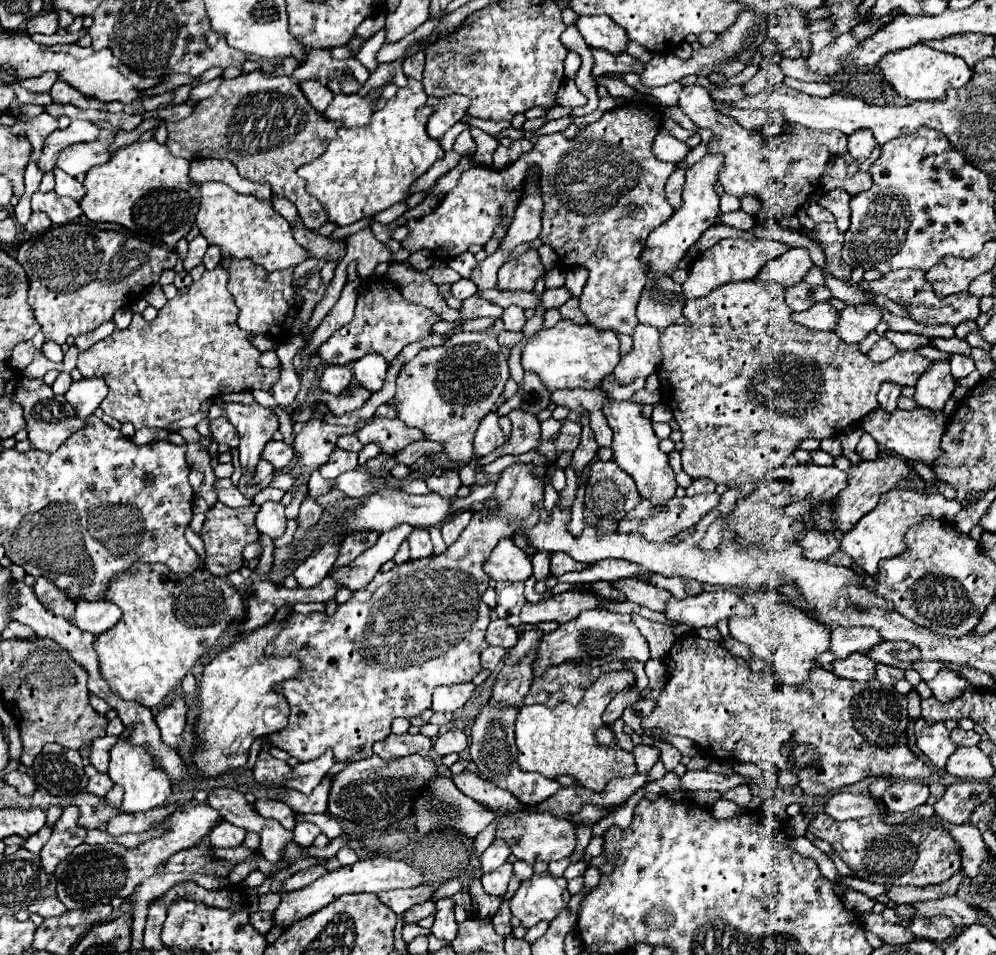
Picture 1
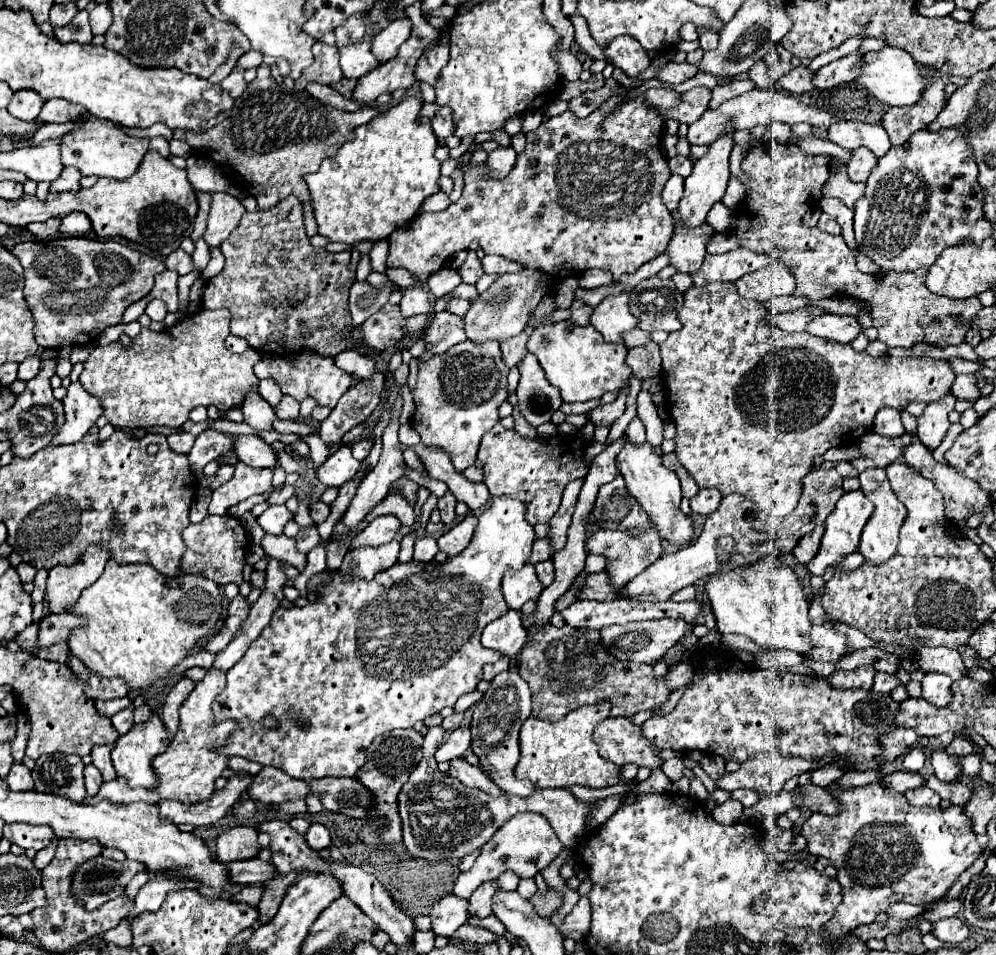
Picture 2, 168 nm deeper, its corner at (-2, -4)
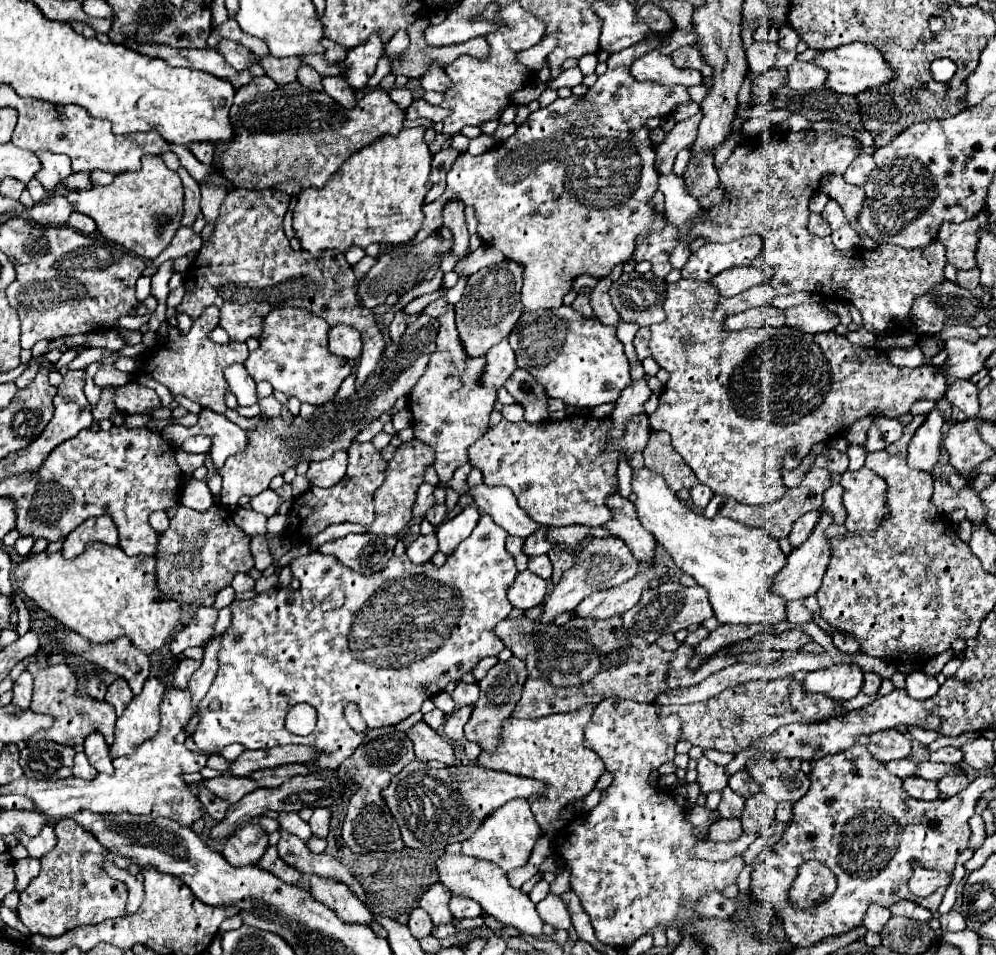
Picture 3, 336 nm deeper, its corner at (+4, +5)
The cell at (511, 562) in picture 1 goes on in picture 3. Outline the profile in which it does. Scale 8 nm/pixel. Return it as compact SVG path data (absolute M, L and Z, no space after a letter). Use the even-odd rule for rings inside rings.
M523 571L517 575L515 583L509 587L507 595L509 595L509 601L513 607L527 611L527 609L543 603L545 595L547 595L547 583L543 579L539 579L537 575L533 575L531 571Z

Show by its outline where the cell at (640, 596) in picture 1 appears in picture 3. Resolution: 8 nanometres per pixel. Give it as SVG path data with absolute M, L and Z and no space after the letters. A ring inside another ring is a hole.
M555 545L549 553L549 561L553 565L553 577L551 579L553 579L553 583L557 583L563 575L563 571L567 571L575 563L575 557L571 553L563 551L559 545Z

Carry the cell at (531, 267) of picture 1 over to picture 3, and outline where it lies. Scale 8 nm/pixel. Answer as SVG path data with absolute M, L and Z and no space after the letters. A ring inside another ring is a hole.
M501 261L493 267L483 267L469 277L465 295L455 305L455 325L467 357L485 355L493 345L497 345L511 333L515 321L523 311L523 305L519 301L523 283L521 275L523 269L515 261Z

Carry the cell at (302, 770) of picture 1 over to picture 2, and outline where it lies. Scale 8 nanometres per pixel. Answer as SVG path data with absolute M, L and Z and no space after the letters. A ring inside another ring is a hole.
M267 766L263 768L249 786L249 798L267 802L267 804L283 804L289 800L305 800L309 796L309 782L297 780L285 774L281 768Z

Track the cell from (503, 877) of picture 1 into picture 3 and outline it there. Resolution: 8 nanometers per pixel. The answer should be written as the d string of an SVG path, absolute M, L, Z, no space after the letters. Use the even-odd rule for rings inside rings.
M451 897L449 911L457 919L463 919L463 917L479 917L483 913L483 909L479 907L479 903L475 903L473 899L463 899L463 897Z

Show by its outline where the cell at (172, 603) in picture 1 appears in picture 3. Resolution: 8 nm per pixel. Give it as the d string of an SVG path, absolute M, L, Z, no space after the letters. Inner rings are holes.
M89 543L89 547L77 555L75 559L63 559L61 551L57 553L29 553L15 569L15 585L31 599L37 607L47 611L55 621L63 623L65 629L71 629L91 643L105 643L117 637L127 635L131 643L145 651L147 655L161 649L171 637L179 617L181 605L175 599L167 599L155 587L155 557L151 555L135 555L129 557L121 547L111 547L103 543Z

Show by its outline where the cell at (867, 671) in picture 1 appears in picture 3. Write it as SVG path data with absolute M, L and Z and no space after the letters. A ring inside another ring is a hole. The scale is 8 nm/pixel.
M831 665L807 673L803 687L809 693L823 693L835 701L847 701L861 691L863 671L859 665Z

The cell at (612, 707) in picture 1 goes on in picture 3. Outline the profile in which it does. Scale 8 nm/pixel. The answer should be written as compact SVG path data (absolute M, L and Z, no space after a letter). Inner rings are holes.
M515 617L515 619L503 619L501 623L497 623L493 631L505 643L505 647L511 649L515 657L527 663L527 669L529 669L529 677L527 677L523 695L513 711L513 717L519 717L519 719L547 717L553 713L571 713L591 703L593 695L595 695L595 705L607 697L619 697L619 699L629 699L629 701L639 701L639 703L653 703L655 695L667 693L675 687L687 687L687 685L701 683L711 674L738 661L737 656L727 655L725 651L721 650L695 673L687 671L687 659L691 659L691 653L695 653L693 647L689 647L687 643L681 643L677 651L663 651L657 643L647 643L645 639L639 639L639 635L629 635L623 629L621 617L611 617L605 621L571 617L571 621L563 627L537 625L531 619Z

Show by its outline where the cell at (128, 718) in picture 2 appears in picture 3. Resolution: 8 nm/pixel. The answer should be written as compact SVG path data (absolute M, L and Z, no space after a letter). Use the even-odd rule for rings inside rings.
M115 679L109 689L107 689L107 695L105 695L105 701L111 703L117 711L117 715L121 715L127 707L127 703L133 699L133 693L131 693L131 687L125 679Z

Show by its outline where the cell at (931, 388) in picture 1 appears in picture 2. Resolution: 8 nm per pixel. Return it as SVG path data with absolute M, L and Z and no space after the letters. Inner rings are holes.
M947 392L945 398L927 404L923 414L917 418L917 436L921 436L921 442L929 444L929 448L937 448L949 430L947 414L955 408L957 398L953 392Z

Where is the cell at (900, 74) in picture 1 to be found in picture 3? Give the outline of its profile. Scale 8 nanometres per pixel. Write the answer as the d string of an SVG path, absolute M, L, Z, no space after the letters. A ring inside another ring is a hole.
M849 43L849 45L839 45L835 49L821 49L817 51L813 63L827 71L825 87L835 93L857 95L859 91L865 91L875 85L879 87L887 83L887 79L893 79L893 71L891 67L887 67L887 61L881 57L881 53L865 43Z

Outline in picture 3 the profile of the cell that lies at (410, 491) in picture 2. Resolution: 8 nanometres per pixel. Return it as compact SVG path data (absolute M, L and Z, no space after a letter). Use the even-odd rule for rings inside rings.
M413 439L397 447L393 459L389 461L385 483L375 491L375 521L369 527L369 533L399 535L403 531L403 527L411 521L411 509L415 503L417 489L423 483L425 469L433 463L433 459L435 459L433 449L427 443L421 443L419 439Z

